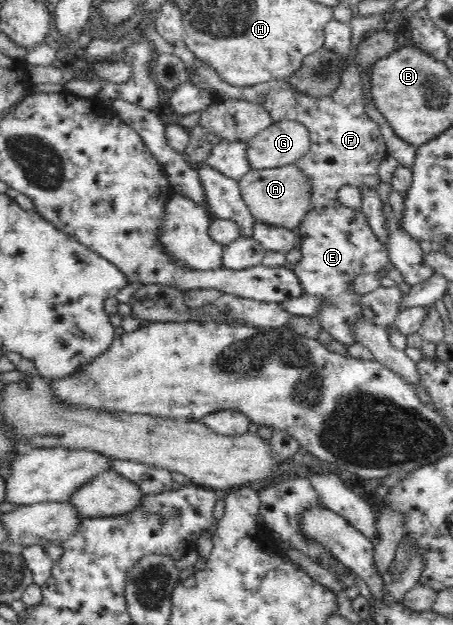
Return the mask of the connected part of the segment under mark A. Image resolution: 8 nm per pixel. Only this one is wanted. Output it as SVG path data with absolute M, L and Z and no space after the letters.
M295 164L260 171L249 169L238 180L238 185L242 199L257 223L297 230L309 213L310 185Z

